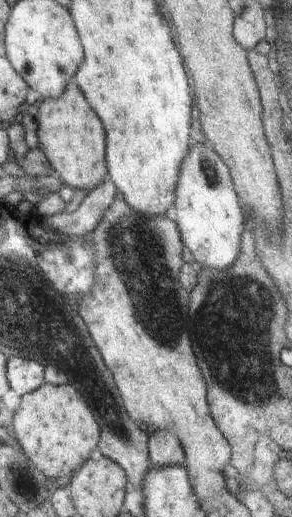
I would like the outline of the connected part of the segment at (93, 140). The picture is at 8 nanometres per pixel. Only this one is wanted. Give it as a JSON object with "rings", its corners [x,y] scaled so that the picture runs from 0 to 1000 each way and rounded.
{"rings":[[[250,159],[236,162],[236,178],[223,178],[223,186],[195,193],[140,191],[123,217],[134,226],[144,290],[219,358],[298,366],[312,373],[360,354],[373,342],[366,251],[284,174]]]}

